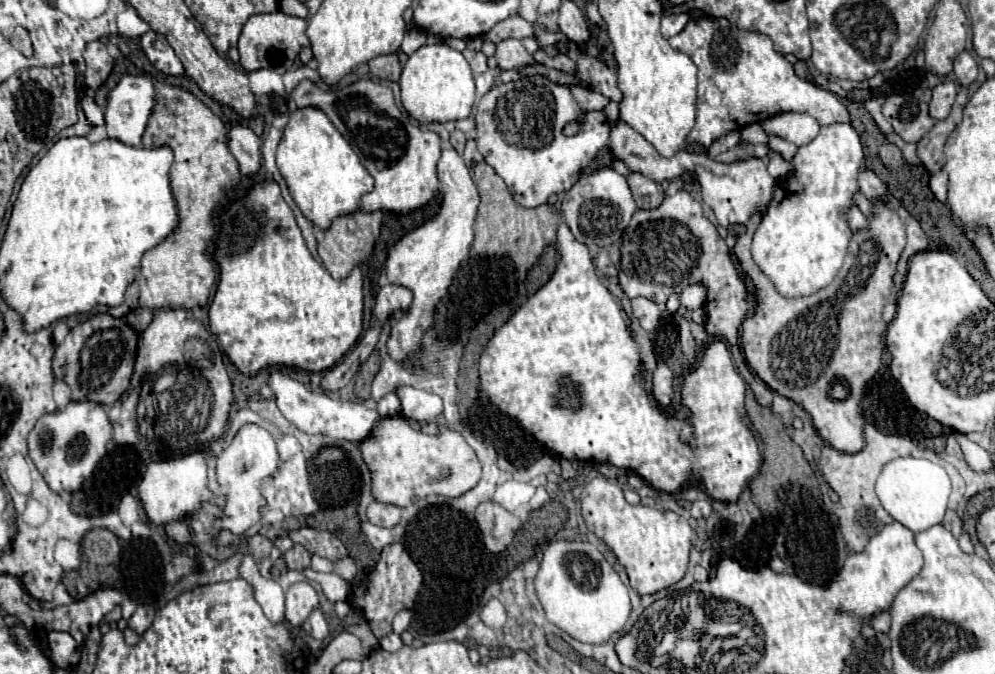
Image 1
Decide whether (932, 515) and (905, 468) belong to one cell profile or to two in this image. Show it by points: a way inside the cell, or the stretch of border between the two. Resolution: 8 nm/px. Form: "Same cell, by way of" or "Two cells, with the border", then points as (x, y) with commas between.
Same cell, by way of (923, 489)

